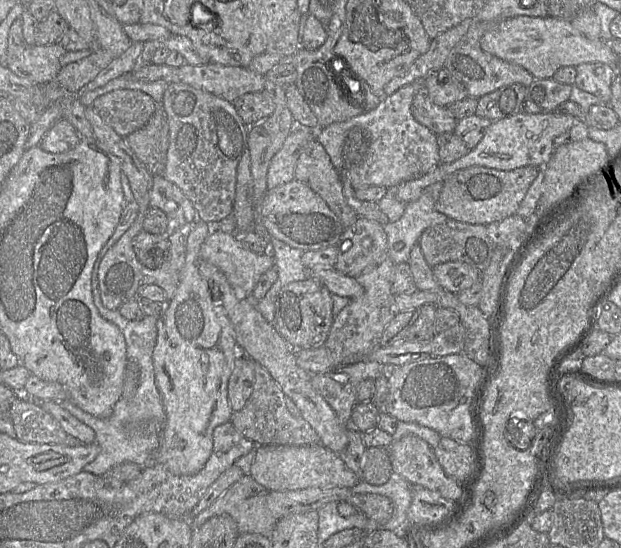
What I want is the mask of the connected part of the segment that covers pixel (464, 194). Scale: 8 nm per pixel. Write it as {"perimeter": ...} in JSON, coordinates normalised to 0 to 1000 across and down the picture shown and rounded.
{"perimeter":[[[760,303],[723,319],[702,369],[700,380],[721,400],[755,409],[787,411],[833,389],[870,307],[847,303],[821,312],[807,312],[776,303]]]}

